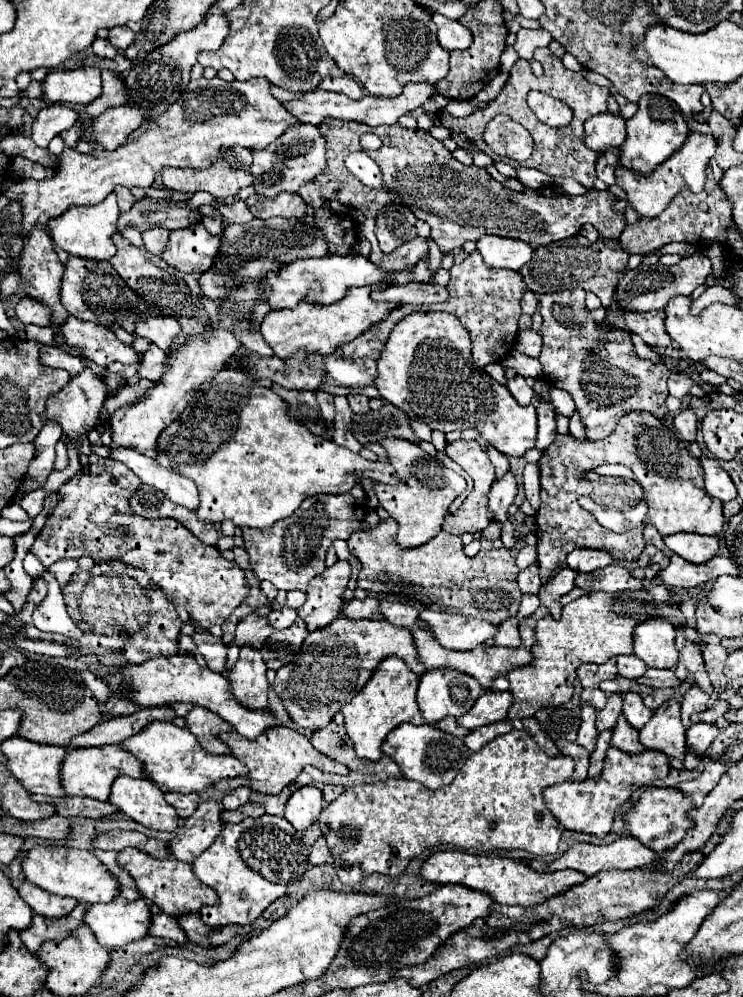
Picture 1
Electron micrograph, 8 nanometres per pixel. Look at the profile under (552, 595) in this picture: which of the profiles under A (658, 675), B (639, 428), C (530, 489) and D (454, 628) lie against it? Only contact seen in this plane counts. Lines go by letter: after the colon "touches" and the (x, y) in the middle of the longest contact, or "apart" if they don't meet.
A: apart
B: touches (554, 574)
C: apart
D: apart

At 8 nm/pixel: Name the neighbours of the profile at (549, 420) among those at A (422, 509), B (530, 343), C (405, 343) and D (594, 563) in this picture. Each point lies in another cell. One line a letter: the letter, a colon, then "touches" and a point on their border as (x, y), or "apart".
A: apart
B: apart
C: touches (536, 428)
D: apart

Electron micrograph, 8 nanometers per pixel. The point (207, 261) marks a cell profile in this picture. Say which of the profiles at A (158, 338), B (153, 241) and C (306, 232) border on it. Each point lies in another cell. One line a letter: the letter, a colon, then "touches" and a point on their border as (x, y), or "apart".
A: apart
B: touches (167, 244)
C: touches (215, 257)

